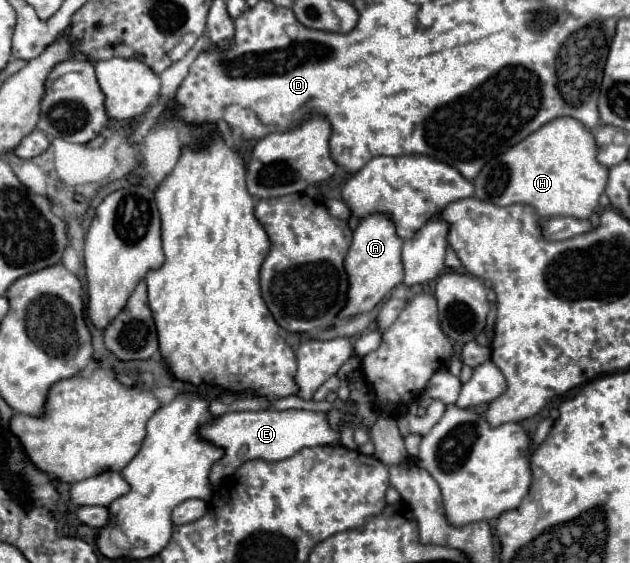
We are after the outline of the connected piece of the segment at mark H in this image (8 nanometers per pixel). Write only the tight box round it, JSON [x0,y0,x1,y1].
[472,116,608,218]

